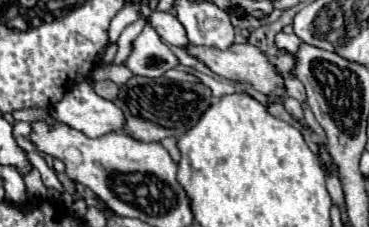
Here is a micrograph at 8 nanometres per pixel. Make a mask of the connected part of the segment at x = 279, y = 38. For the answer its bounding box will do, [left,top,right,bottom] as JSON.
[276,32,302,54]

